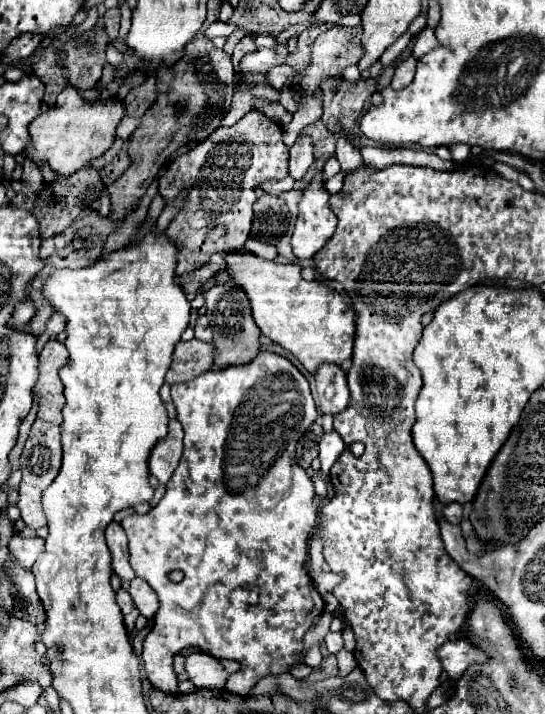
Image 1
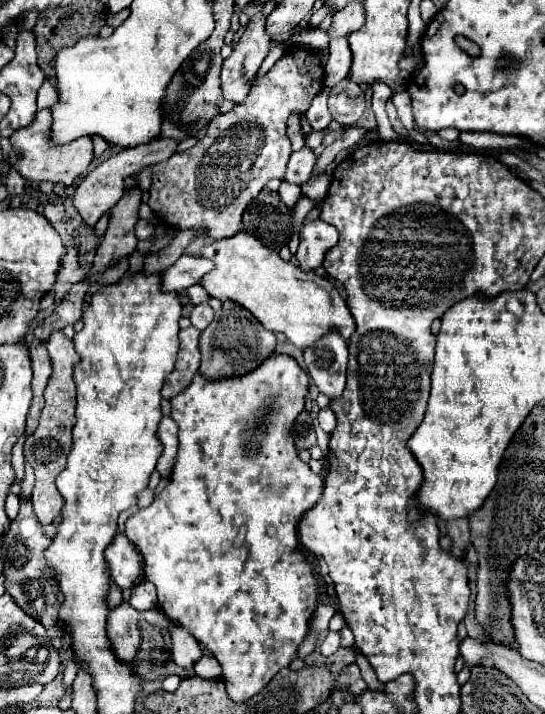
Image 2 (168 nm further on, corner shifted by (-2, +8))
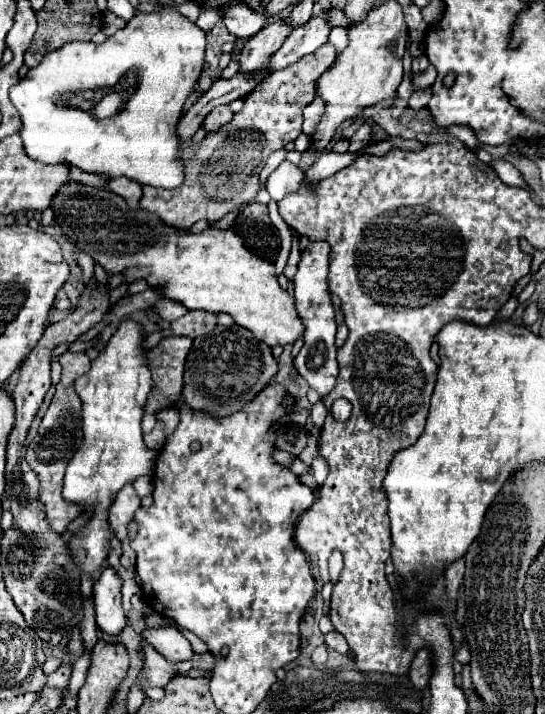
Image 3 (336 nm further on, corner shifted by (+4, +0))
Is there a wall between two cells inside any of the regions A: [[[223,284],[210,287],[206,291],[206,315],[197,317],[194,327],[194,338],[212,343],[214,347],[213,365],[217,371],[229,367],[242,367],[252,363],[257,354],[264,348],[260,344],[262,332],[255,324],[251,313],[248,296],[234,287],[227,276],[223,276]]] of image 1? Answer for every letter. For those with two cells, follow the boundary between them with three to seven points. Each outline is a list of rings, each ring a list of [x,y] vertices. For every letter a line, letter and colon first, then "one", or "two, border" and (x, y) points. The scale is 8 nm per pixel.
A: two, border (206, 315), (208, 326), (212, 330), (212, 342)

